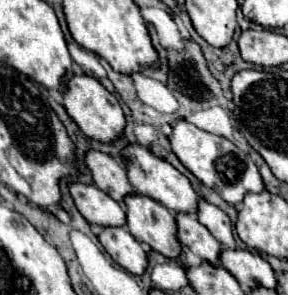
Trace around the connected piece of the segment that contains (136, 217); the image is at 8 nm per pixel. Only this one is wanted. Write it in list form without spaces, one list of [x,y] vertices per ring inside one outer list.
[[[131,192],[125,196],[127,208],[127,230],[149,248],[161,252],[167,258],[175,258],[181,254],[179,240],[175,236],[175,218],[173,212],[167,210],[157,200]]]

